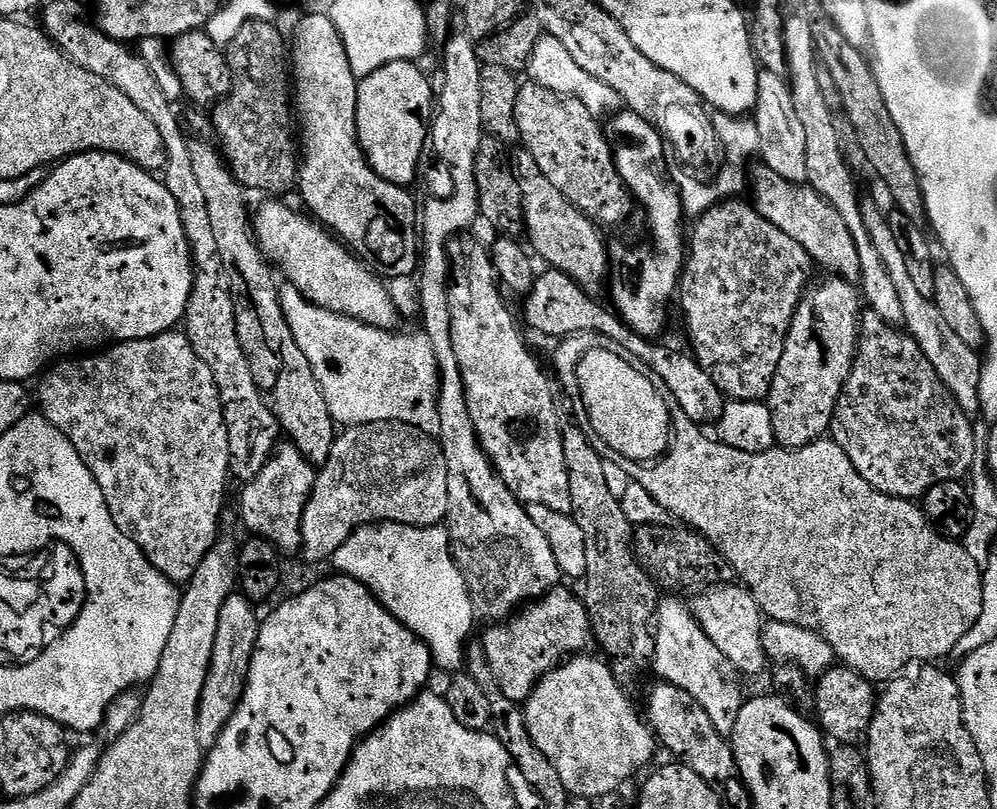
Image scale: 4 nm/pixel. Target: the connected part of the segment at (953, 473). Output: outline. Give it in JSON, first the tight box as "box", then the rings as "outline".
{"box":[831,310,978,501],"outline":[[[868,310],[860,318],[860,341],[856,347],[856,361],[844,392],[838,398],[836,413],[832,415],[831,439],[854,462],[854,470],[887,496],[915,501],[923,498],[938,482],[963,481],[978,456],[976,432],[970,416],[959,408],[950,390],[939,380],[934,367],[918,346],[915,338],[895,324],[888,324]]]}

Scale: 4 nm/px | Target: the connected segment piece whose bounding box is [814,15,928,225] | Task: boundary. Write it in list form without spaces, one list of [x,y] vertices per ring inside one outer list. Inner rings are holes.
[[[827,15],[815,17],[814,31],[819,55],[822,63],[831,69],[835,81],[842,92],[845,102],[843,115],[848,116],[852,128],[856,131],[856,140],[860,143],[860,152],[868,159],[876,176],[888,187],[895,207],[906,218],[915,224],[925,223],[928,211],[924,205],[924,191],[920,185],[918,174],[914,170],[914,162],[906,150],[906,142],[902,142],[902,130],[894,126],[894,118],[890,118],[890,110],[886,106],[886,98],[876,80],[873,65],[860,53],[861,49],[852,44]]]

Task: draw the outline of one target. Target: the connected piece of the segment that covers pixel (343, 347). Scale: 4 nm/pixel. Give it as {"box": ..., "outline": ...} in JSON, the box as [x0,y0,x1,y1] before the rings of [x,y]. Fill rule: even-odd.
{"box":[280,282,440,433],"outline":[[[287,282],[280,284],[280,301],[286,322],[290,322],[290,334],[294,334],[298,350],[306,354],[306,362],[310,362],[310,370],[314,370],[314,378],[320,383],[326,406],[337,425],[355,426],[393,420],[418,426],[423,432],[439,433],[440,370],[430,338],[423,330],[416,330],[413,336],[403,336],[400,330],[375,328],[349,316],[334,314],[310,302],[300,293],[298,286]]]}

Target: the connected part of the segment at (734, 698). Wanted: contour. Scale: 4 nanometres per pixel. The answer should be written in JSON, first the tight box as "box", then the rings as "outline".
{"box":[654,598,746,737],"outline":[[[676,598],[659,605],[654,621],[654,635],[656,638],[656,659],[654,672],[666,684],[678,686],[678,690],[686,690],[706,714],[710,714],[710,722],[714,722],[714,730],[718,734],[731,737],[734,725],[738,723],[738,714],[742,710],[746,696],[740,693],[741,681],[734,671],[732,664],[724,657],[722,650],[706,638],[706,630],[698,626],[692,617],[692,609],[687,603]]]}

